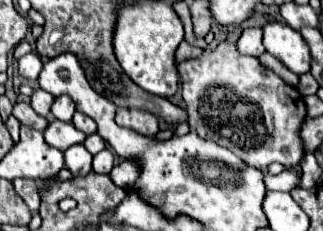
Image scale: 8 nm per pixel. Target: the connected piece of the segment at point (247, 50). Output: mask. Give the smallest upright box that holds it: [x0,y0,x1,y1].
[236,28,264,56]

